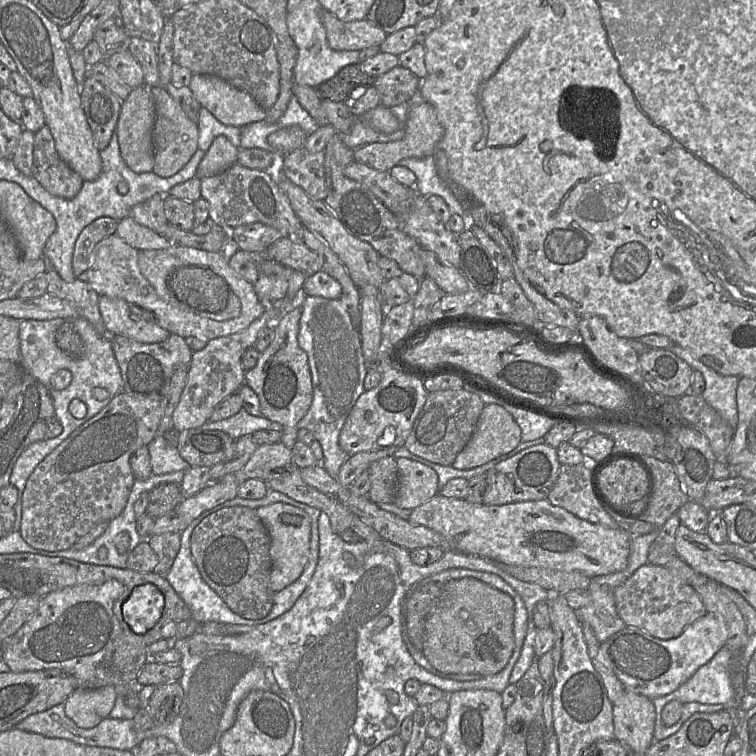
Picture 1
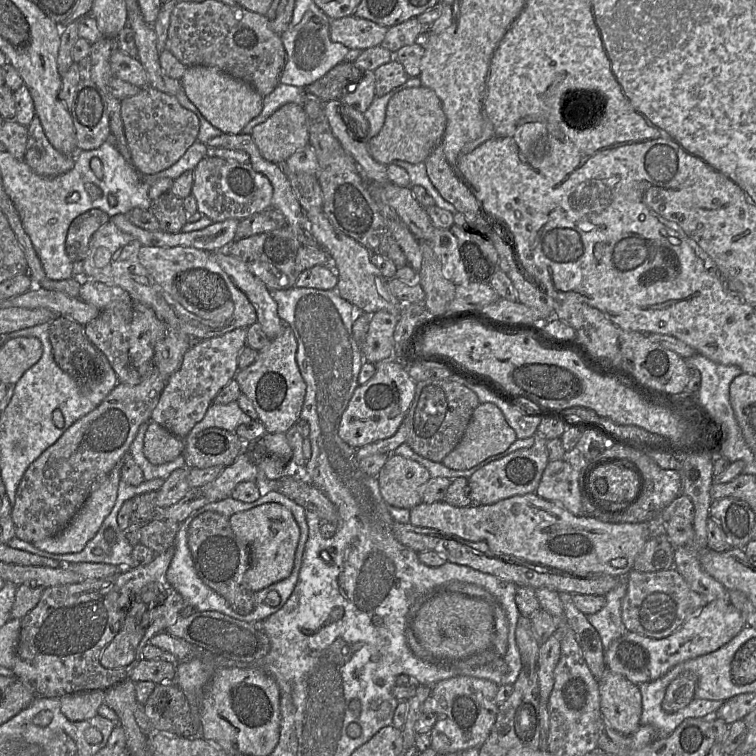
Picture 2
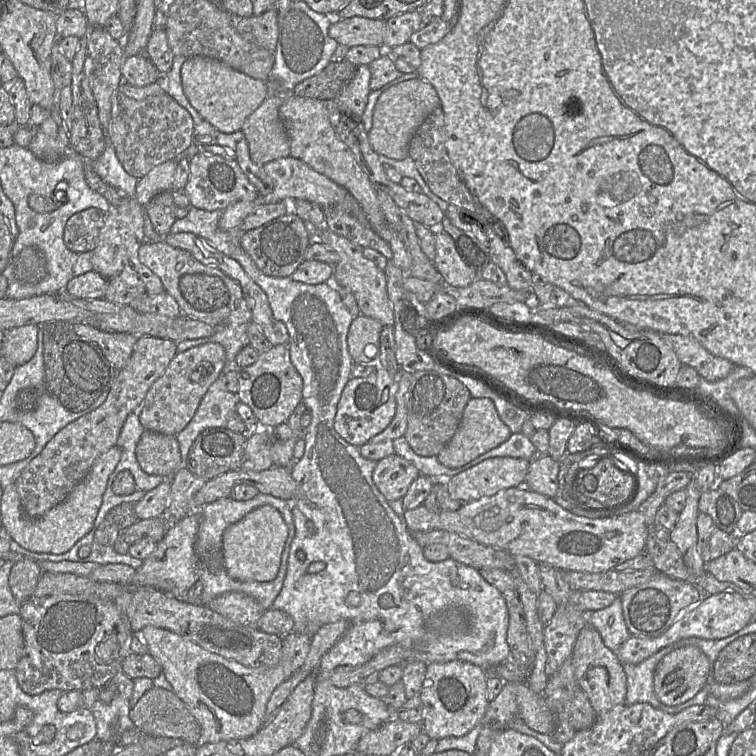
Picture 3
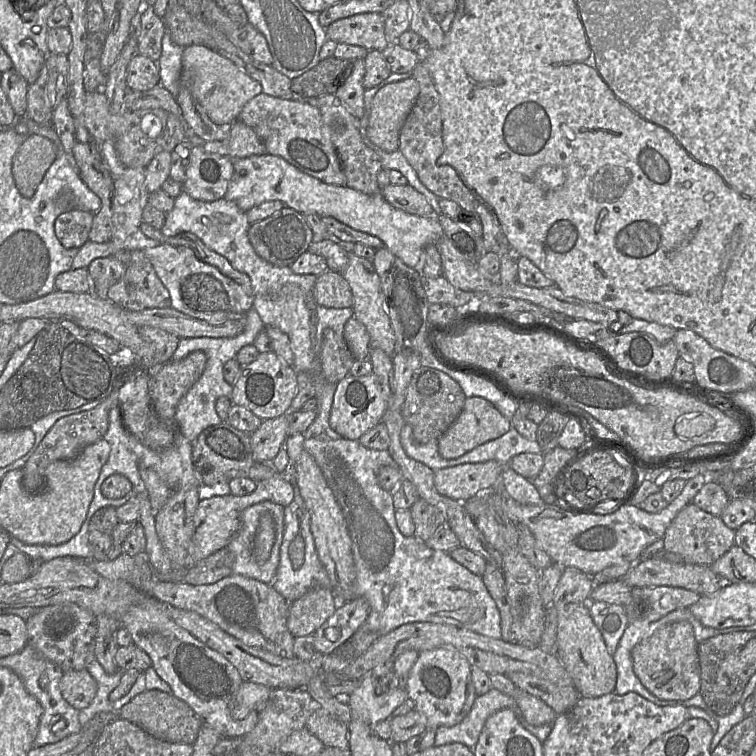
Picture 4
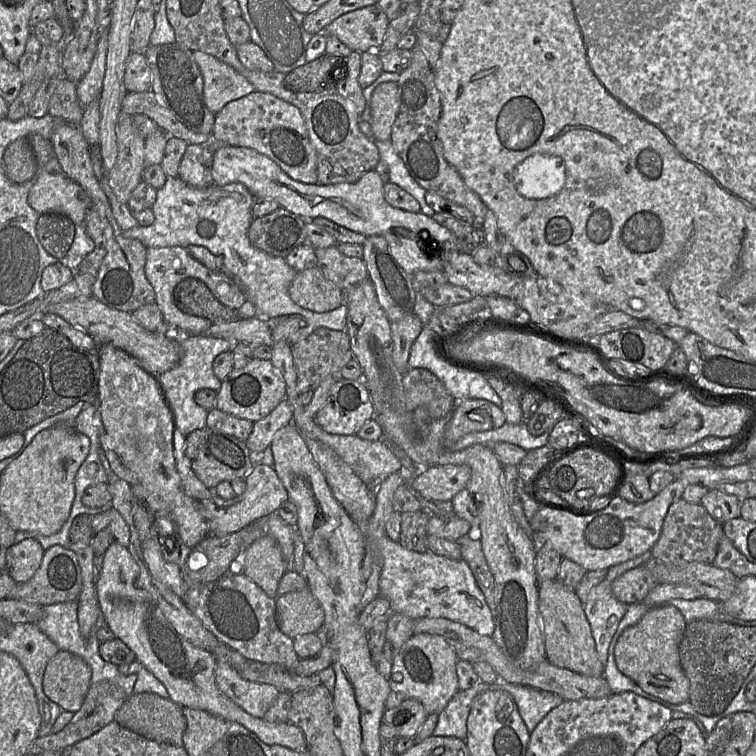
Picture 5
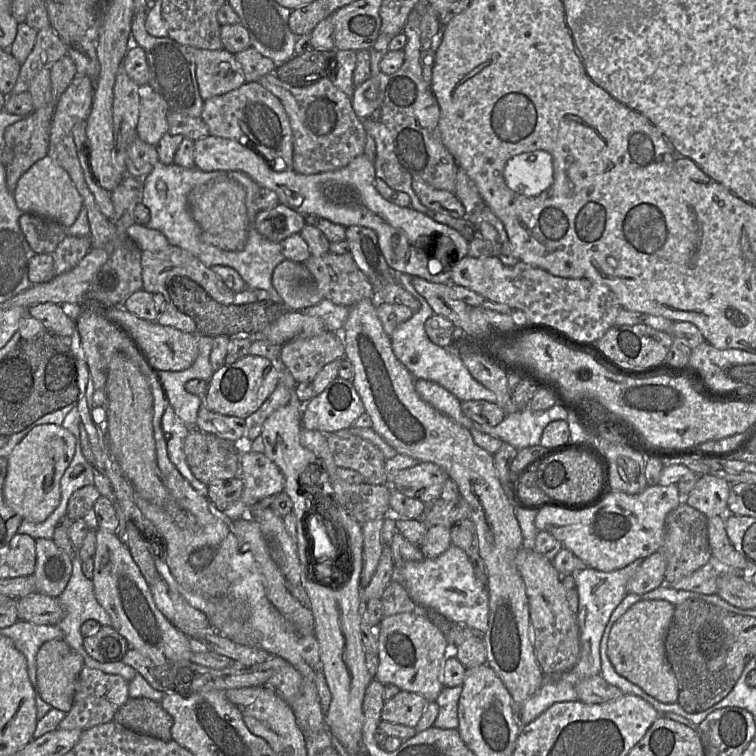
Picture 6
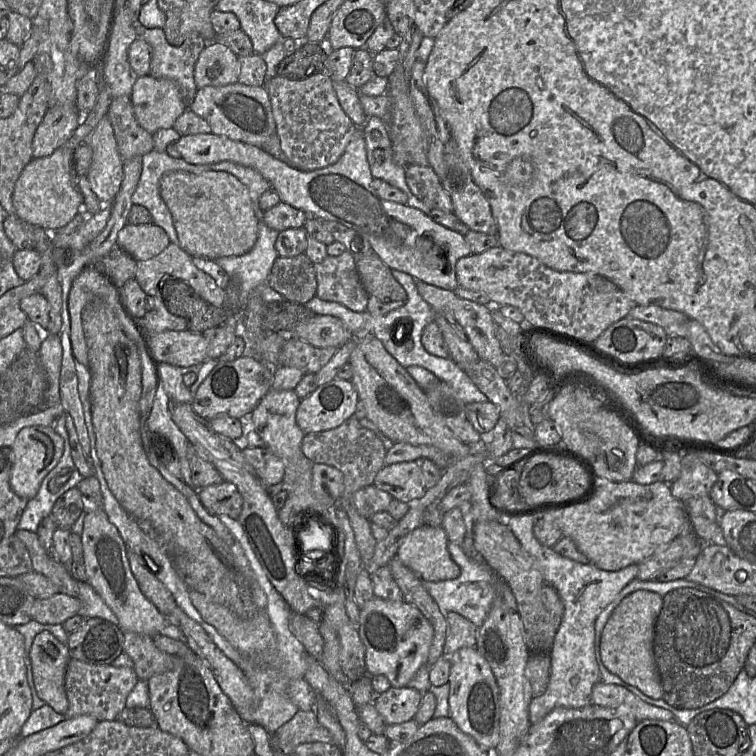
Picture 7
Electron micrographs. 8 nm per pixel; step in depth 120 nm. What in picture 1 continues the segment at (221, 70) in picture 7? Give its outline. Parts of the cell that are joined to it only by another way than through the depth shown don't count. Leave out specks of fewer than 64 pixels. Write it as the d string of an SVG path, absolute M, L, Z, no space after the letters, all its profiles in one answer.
M193 74L189 89L201 106L225 125L242 128L266 119L267 111L250 94L219 77Z

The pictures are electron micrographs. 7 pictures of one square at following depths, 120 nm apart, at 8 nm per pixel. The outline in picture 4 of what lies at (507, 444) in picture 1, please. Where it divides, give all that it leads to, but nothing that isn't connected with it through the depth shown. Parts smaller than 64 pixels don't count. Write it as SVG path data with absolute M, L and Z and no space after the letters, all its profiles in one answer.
M468 397L456 420L438 439L438 451L445 459L454 459L475 447L496 439L510 430L512 421L504 417L492 403L482 397Z

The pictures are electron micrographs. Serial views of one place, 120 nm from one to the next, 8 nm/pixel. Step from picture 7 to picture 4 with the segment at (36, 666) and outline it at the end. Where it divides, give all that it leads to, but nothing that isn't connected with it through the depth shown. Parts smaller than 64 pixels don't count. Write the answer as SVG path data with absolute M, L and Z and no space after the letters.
M87 670L63 671L59 685L63 698L79 711L92 703L97 691L97 683Z

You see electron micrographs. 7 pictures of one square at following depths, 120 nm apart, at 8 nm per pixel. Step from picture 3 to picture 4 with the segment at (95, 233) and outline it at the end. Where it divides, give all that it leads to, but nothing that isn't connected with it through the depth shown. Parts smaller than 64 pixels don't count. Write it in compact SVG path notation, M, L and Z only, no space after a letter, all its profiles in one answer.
M67 211L54 223L55 235L66 249L80 248L89 240L94 214L90 211Z

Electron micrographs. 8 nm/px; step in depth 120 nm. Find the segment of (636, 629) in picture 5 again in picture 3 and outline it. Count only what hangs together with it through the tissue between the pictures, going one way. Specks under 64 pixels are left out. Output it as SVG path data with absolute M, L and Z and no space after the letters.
M674 644L659 661L654 671L654 691L658 699L668 706L675 706L693 698L704 688L711 675L711 662L698 647L690 644Z

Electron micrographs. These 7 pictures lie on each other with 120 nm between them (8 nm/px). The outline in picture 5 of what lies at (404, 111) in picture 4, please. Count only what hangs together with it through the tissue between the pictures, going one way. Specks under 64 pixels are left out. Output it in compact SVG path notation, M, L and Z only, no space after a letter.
M397 82L382 83L374 90L369 123L376 140L390 140L392 127L399 112L399 105Z

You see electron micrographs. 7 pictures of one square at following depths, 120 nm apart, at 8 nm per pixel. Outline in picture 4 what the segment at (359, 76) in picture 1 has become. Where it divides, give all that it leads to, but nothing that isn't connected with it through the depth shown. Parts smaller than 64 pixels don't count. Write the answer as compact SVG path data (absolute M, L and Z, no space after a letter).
M336 57L323 59L309 71L291 80L291 90L302 97L336 94L353 70L351 60Z

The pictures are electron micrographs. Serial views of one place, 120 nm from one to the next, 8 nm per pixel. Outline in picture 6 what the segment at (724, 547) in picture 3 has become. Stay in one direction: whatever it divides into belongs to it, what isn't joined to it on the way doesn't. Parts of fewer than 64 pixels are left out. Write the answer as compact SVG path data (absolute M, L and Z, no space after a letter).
M682 498L682 502L680 503L680 505L674 508L673 510L671 510L666 516L664 541L663 541L662 548L659 551L661 551L664 554L665 559L666 559L665 583L667 584L672 584L673 582L676 582L692 574L693 572L699 570L702 566L704 566L709 561L709 559L712 556L710 545L709 545L709 536L708 536L708 517L704 513L700 512L699 510L683 502L683 498Z

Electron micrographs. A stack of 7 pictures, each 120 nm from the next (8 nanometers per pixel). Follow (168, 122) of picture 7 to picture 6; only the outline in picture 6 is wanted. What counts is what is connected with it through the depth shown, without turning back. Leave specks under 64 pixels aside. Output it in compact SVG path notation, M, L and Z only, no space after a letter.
M149 85L139 87L139 95L138 137L143 142L157 146L163 135L168 132L168 103Z

